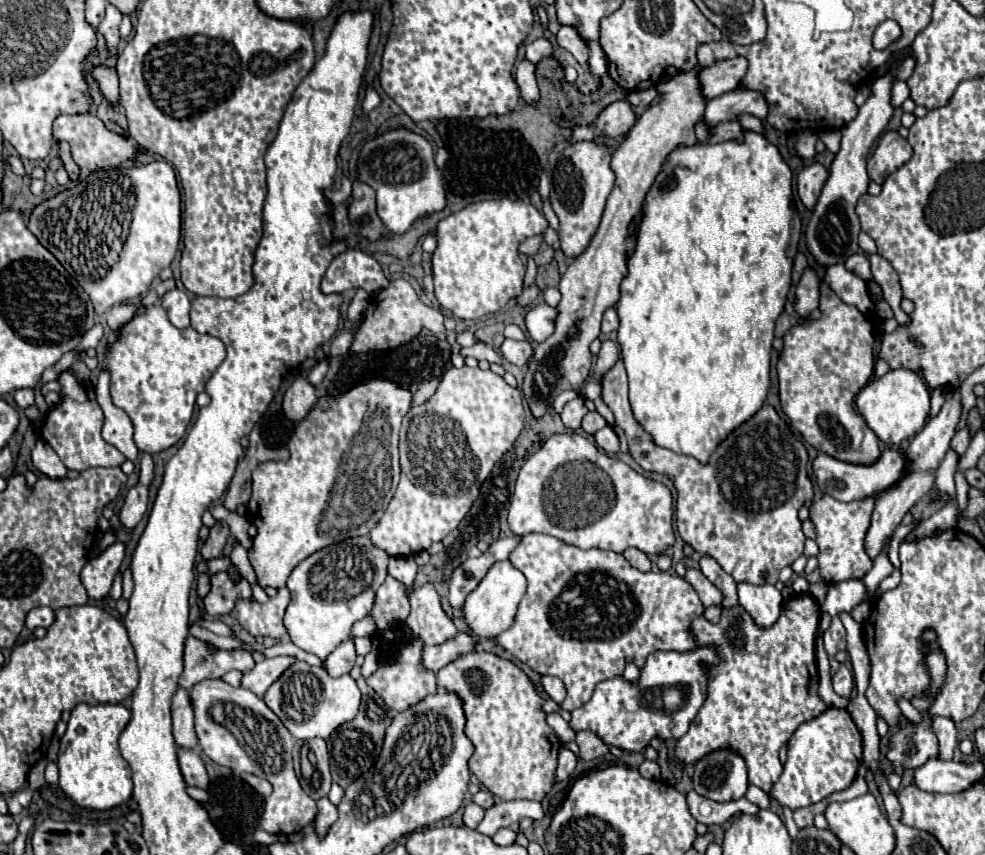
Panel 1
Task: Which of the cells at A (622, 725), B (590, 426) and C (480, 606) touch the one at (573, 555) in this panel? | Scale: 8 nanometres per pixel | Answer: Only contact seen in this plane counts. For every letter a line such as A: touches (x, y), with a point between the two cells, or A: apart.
A: touches (666, 650)
B: apart
C: touches (519, 601)

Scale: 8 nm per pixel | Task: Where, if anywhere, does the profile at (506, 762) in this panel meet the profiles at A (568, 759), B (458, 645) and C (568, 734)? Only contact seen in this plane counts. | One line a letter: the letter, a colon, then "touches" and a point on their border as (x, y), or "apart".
A: touches (556, 763)
B: touches (453, 660)
C: touches (553, 730)

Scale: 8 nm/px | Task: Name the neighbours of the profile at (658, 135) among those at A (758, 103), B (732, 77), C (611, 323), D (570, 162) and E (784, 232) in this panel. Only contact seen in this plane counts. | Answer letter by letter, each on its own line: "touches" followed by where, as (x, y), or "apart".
A: touches (704, 109)
B: touches (701, 85)
C: touches (602, 317)
D: touches (603, 209)
E: touches (639, 213)

